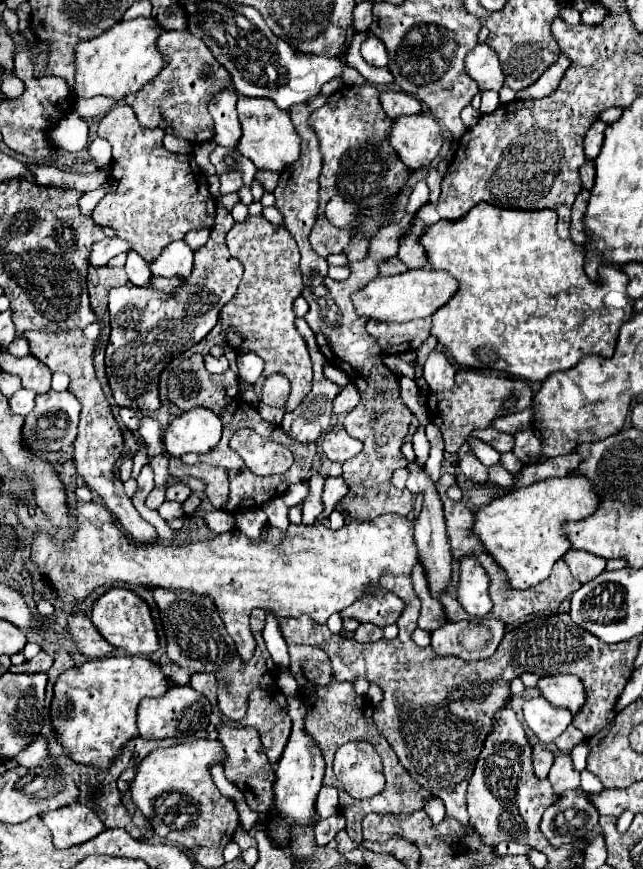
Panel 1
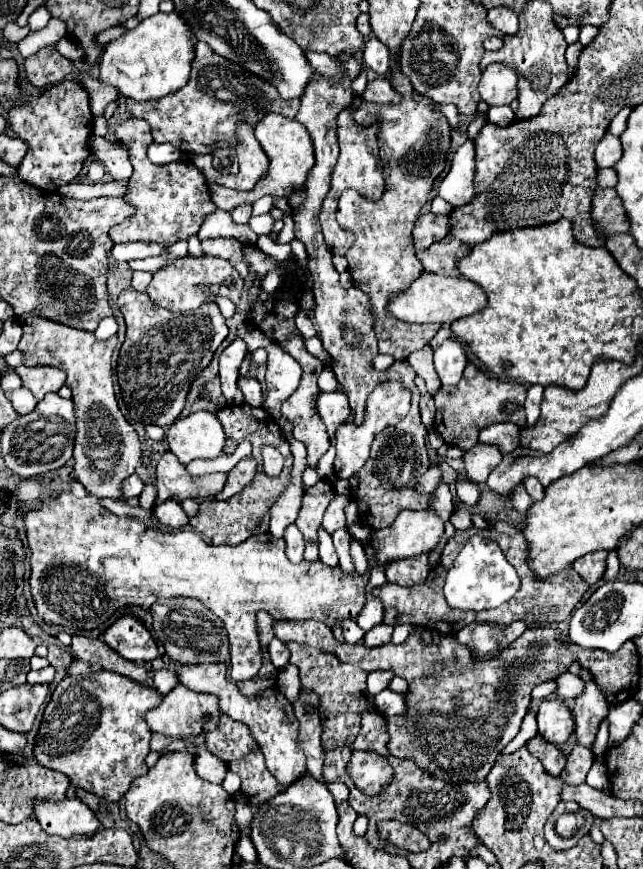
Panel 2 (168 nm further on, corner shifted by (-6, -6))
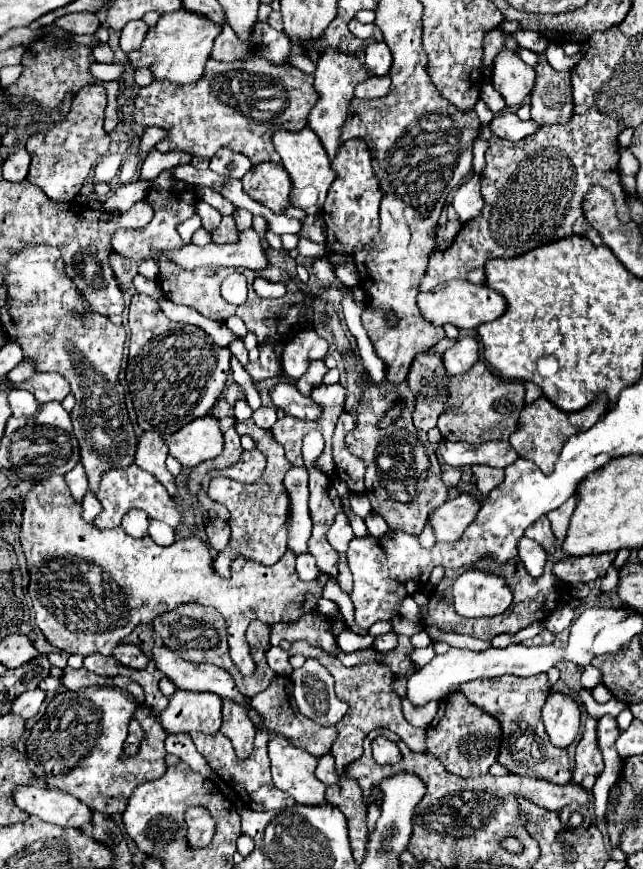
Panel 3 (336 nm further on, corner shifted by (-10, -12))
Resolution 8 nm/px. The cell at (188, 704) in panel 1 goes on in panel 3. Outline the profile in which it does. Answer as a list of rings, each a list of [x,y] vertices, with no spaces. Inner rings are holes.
[[[177,690],[169,698],[169,706],[161,712],[159,722],[165,732],[169,734],[189,734],[195,730],[201,730],[205,734],[215,734],[221,726],[221,698],[209,692],[187,692],[187,690]]]

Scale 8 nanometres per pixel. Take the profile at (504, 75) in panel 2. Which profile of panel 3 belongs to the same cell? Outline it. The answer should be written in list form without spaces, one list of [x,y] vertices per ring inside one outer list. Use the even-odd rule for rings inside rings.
[[[513,36],[505,38],[505,48],[493,62],[493,88],[505,98],[507,106],[521,106],[535,86],[535,70],[527,66],[519,54],[519,44]]]

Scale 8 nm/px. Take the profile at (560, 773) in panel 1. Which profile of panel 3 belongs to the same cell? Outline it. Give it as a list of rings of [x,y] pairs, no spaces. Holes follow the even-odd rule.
[[[587,716],[585,732],[583,732],[581,742],[577,744],[577,754],[575,754],[575,762],[577,762],[575,772],[573,772],[573,782],[575,784],[579,784],[585,774],[599,776],[603,772],[603,768],[605,768],[603,754],[599,752],[599,746],[597,746],[595,724],[597,724],[597,718]]]

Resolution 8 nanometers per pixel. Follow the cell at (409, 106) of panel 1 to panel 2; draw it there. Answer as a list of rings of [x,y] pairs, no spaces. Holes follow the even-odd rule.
[[[377,78],[367,84],[367,88],[363,92],[363,100],[371,102],[371,104],[379,104],[379,106],[391,106],[395,102],[401,102],[403,98],[399,92],[395,92],[395,88],[391,86],[389,80]]]

